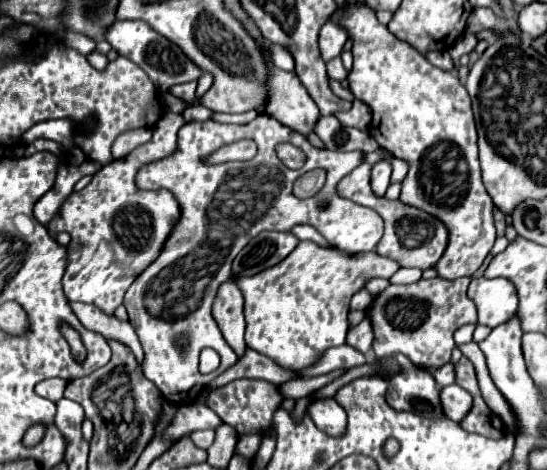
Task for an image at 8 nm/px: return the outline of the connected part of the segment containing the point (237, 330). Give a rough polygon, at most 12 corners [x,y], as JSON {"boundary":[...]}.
{"boundary":[[225,283],[213,303],[225,341],[245,351],[243,295]]}

